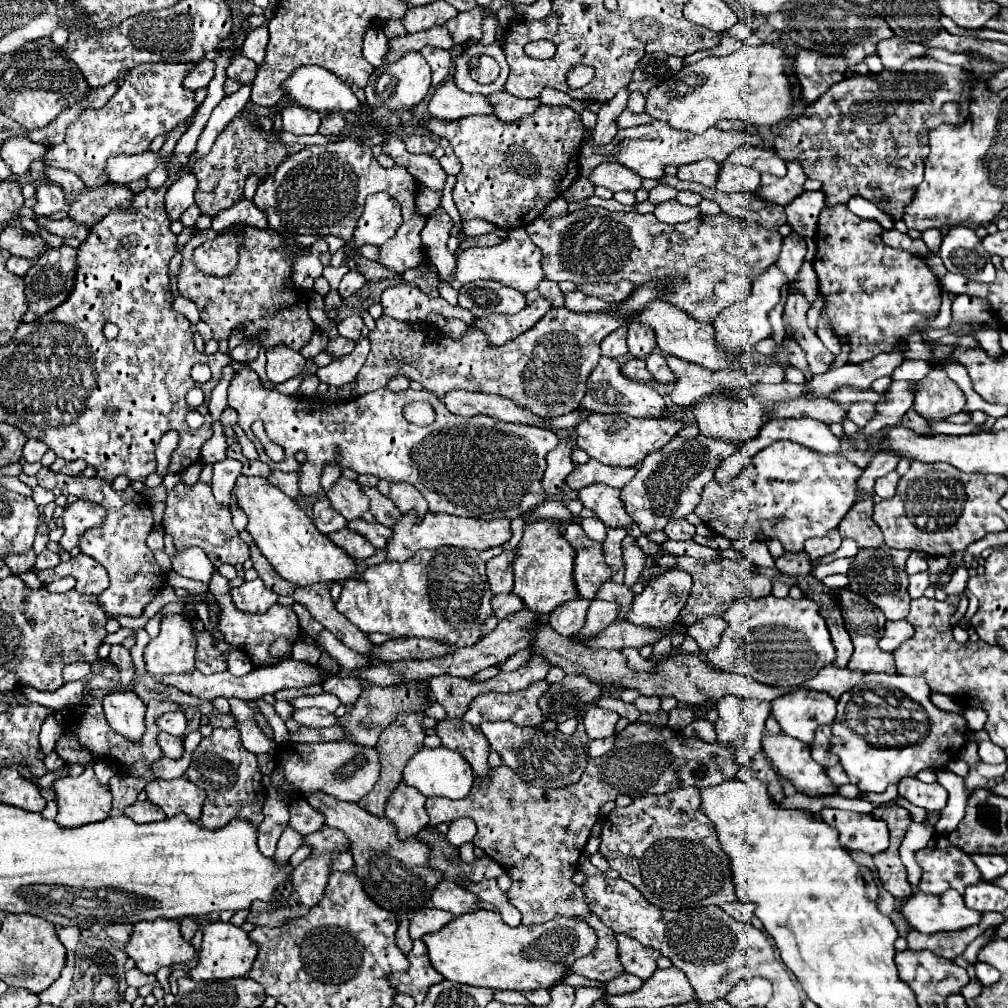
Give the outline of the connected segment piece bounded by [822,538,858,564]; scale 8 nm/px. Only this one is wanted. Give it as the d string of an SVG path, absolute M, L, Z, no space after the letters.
M844 538L844 540L842 540L842 546L838 548L838 552L832 554L832 556L828 556L826 560L822 560L822 564L832 562L832 560L836 560L836 558L852 558L852 556L856 556L856 552L858 552L858 544L856 544L852 538Z

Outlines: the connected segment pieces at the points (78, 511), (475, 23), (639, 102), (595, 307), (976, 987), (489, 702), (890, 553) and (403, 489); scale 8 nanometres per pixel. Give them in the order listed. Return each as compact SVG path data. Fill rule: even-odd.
M76 500L76 502L72 502L64 510L64 516L62 516L66 532L64 532L62 540L58 542L60 548L66 550L66 552L70 552L78 544L80 536L84 534L84 530L94 528L94 526L102 526L104 516L106 516L104 508L98 506L98 504L94 504L94 502L88 502L88 500Z
M476 8L472 12L460 12L456 18L448 20L444 26L448 28L454 44L466 44L470 40L478 42L482 38L482 28L480 28L482 16L484 12Z
M632 92L628 96L628 110L634 114L642 114L644 112L644 96L640 92Z
M568 292L566 296L566 308L572 312L614 312L616 304L608 304L600 298L586 296L582 292Z
M968 966L967 972L968 976L970 976L970 982L962 989L961 994L965 999L972 999L980 995L982 991L982 985L976 977L974 966Z
M536 682L520 692L486 692L472 700L468 712L462 716L476 730L486 720L510 720L518 726L540 726L546 716L540 712L538 700L550 688L548 682Z
M886 544L880 548L862 548L858 552L856 562L848 570L848 590L852 590L858 596L864 596L868 602L872 602L876 608L882 610L882 614L888 620L900 620L906 618L910 610L910 596L908 596L908 574L906 574L906 560L910 552L896 552L888 548Z
M380 480L378 482L378 492L382 496L390 498L396 504L396 508L400 510L400 514L406 514L406 512L414 510L416 518L424 518L424 514L428 512L428 504L426 504L424 496L412 484Z

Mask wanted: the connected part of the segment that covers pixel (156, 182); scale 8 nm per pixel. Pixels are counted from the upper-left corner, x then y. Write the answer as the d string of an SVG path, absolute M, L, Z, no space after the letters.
M158 164L158 168L148 176L148 186L158 188L160 184L164 184L164 182L166 182L166 178L168 178L168 172L166 172L164 164Z

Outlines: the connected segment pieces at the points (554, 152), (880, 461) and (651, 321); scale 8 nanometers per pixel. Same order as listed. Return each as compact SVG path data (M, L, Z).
M540 104L532 116L524 116L524 120L516 120L512 124L502 122L496 116L466 116L464 120L450 120L450 122L426 118L420 122L420 126L436 134L438 138L446 138L454 148L454 154L462 162L462 170L456 176L456 186L452 192L462 220L482 218L506 230L528 226L544 212L544 208L554 198L562 196L570 188L570 184L578 178L578 158L584 126L580 114L574 112L570 106Z
M880 452L880 454L876 454L876 456L870 460L870 464L862 470L862 474L858 476L856 488L862 490L862 492L868 494L868 496L874 496L872 484L876 482L876 478L878 478L878 476L884 476L884 474L888 474L888 472L892 472L892 470L896 470L896 464L898 464L898 462L900 462L900 456L896 456L894 452Z
M652 300L640 312L634 312L630 316L630 322L640 322L640 324L652 326L652 330L656 332L656 346L662 352L666 352L668 356L678 356L678 358L684 358L688 362L702 364L704 368L710 368L710 370L728 368L736 360L736 356L724 356L724 352L720 352L720 348L714 346L712 324L696 322L690 316L686 316L682 310L672 306L672 304L666 304L666 302L660 302L660 300Z

